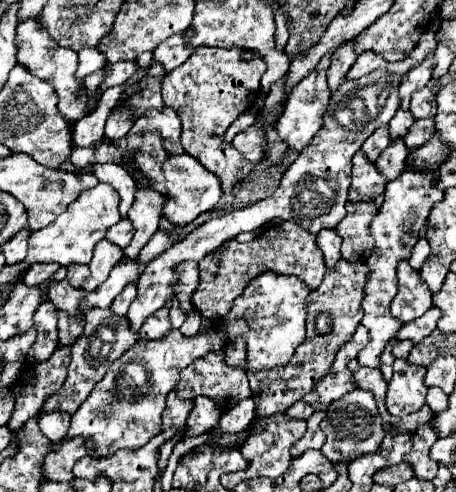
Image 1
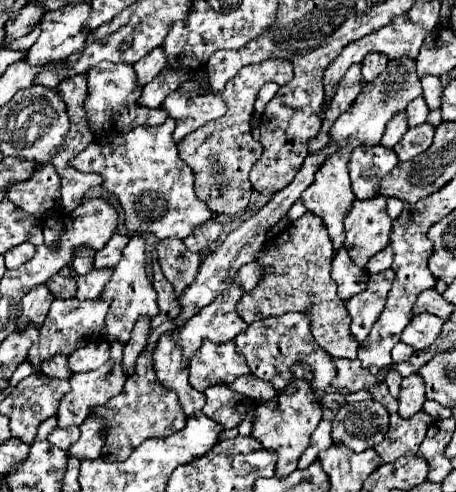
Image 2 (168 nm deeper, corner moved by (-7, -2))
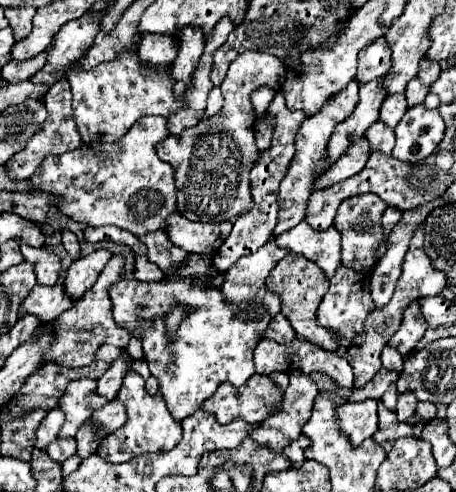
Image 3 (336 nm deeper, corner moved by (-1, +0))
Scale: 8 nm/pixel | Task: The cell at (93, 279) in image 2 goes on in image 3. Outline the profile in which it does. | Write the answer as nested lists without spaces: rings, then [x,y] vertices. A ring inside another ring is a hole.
[[[35,285],[29,297],[25,297],[25,301],[21,303],[21,309],[17,315],[19,317],[35,315],[39,323],[51,323],[71,307],[73,307],[73,301],[65,295],[63,285],[53,285],[53,287]]]

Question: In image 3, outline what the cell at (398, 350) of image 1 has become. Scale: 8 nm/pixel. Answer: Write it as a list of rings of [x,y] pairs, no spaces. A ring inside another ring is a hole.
[[[391,347],[383,349],[381,361],[383,361],[383,367],[389,369],[389,371],[401,371],[403,369],[403,357],[395,349],[391,349]]]

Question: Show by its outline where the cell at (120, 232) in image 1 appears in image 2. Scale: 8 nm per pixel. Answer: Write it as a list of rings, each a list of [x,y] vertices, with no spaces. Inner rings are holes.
[[[115,233],[107,245],[95,253],[95,269],[101,269],[101,267],[115,267],[121,259],[121,253],[123,253],[123,247],[127,247],[129,243],[129,235],[119,235]]]

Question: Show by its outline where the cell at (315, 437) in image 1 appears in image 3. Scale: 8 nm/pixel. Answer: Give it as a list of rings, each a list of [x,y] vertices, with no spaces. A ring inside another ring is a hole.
[[[301,435],[297,441],[293,441],[289,447],[285,447],[285,449],[283,449],[283,453],[285,453],[285,455],[291,459],[291,463],[293,463],[291,467],[295,467],[295,469],[297,469],[297,467],[301,467],[301,465],[305,463],[303,451],[309,447],[309,443],[311,443],[311,441],[309,441],[309,437]]]

